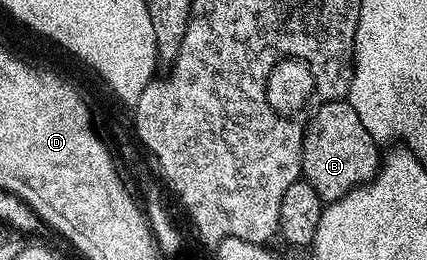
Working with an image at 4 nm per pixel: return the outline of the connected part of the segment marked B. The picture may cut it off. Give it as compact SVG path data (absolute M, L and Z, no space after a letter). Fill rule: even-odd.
M345 99L324 103L323 106L316 108L315 115L317 120L310 127L308 124L305 131L305 142L301 149L301 173L307 182L315 185L322 204L334 203L351 189L361 186L362 183L368 183L377 174L383 155L380 150L377 152L378 141L371 137L371 133L367 133L367 129L363 129L359 113L355 113L355 109L351 109L351 105Z

